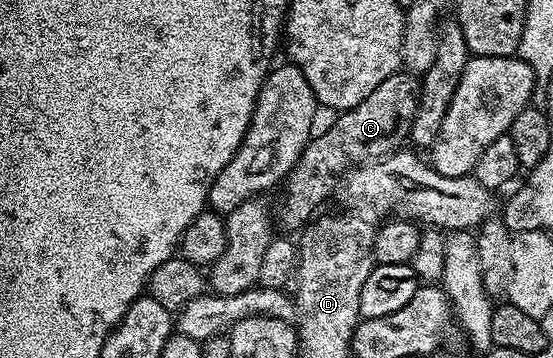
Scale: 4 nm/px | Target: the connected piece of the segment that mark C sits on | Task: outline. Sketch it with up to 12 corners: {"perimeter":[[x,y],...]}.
{"perimeter":[[417,74],[372,96],[311,137],[273,207],[301,231],[345,175],[410,137]]}

